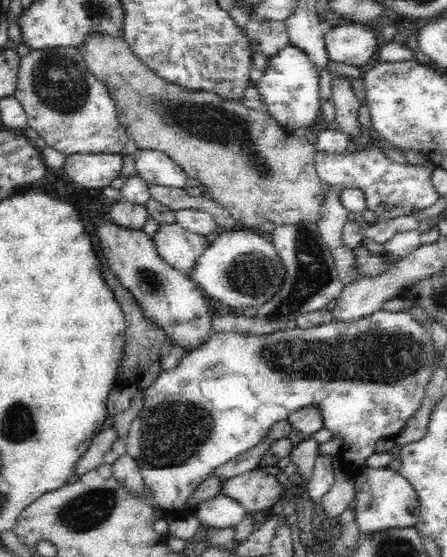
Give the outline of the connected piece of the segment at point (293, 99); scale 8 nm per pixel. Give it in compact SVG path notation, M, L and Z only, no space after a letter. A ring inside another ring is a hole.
M289 44L283 47L277 55L267 58L265 73L254 81L254 87L265 104L263 110L291 134L299 135L309 130L319 119L319 114L322 112L319 72L301 49Z

